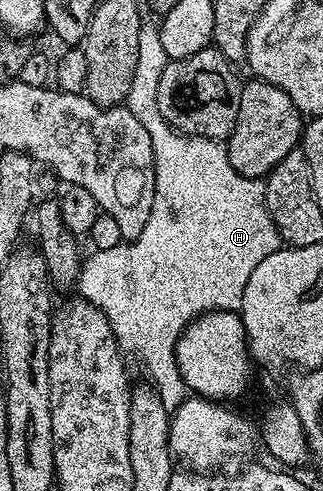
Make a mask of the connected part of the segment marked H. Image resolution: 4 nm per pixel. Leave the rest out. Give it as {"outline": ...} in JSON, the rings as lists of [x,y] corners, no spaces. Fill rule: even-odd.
{"outline":[[[143,19],[140,23],[140,41],[137,44],[137,64],[136,73],[132,78],[131,90],[125,99],[125,108],[132,111],[132,115],[136,115],[136,119],[140,119],[140,123],[144,123],[144,131],[148,131],[148,139],[152,139],[152,155],[154,156],[154,198],[152,199],[152,211],[148,215],[148,223],[144,223],[144,231],[140,231],[140,235],[133,238],[129,243],[123,243],[116,247],[108,247],[107,249],[94,249],[91,257],[88,256],[83,260],[82,267],[76,282],[77,288],[82,288],[81,296],[92,302],[99,311],[106,316],[106,319],[114,337],[118,340],[118,348],[123,354],[135,357],[142,364],[142,369],[146,372],[149,384],[158,392],[160,399],[164,403],[164,407],[168,410],[175,410],[188,396],[188,390],[180,371],[176,367],[176,355],[174,348],[180,339],[180,335],[186,330],[194,318],[202,313],[211,313],[219,309],[220,311],[238,311],[242,307],[242,296],[244,295],[244,287],[248,287],[248,279],[252,276],[252,271],[256,271],[258,264],[264,259],[268,259],[268,255],[272,255],[280,247],[280,238],[276,227],[272,223],[272,219],[268,215],[268,207],[266,206],[266,187],[259,178],[245,177],[236,171],[236,167],[232,167],[232,163],[226,154],[226,146],[222,141],[213,141],[207,137],[187,137],[185,133],[180,133],[172,128],[164,119],[164,115],[160,115],[160,103],[158,102],[158,92],[160,91],[160,75],[164,71],[168,60],[164,51],[164,43],[160,43],[160,31],[155,22],[150,19]]]}

